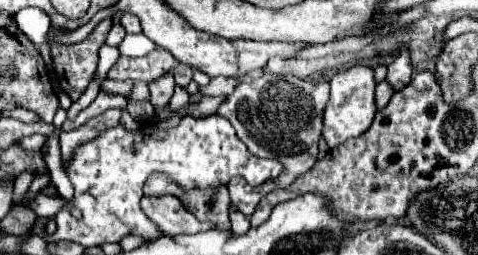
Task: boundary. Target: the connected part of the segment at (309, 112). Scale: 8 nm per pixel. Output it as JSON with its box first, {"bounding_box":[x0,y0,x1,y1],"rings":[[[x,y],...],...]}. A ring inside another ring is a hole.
{"bounding_box":[216,74,328,216],"rings":[[[262,74],[252,82],[238,82],[236,90],[218,106],[216,114],[232,122],[238,138],[248,146],[252,154],[262,158],[276,158],[284,166],[278,178],[260,186],[250,186],[240,176],[229,181],[230,200],[242,214],[250,216],[262,196],[272,190],[288,188],[300,174],[314,166],[318,156],[318,140],[322,136],[322,112],[328,100],[328,90],[328,82],[308,82],[296,76]],[[266,130],[272,134],[266,134]]]}

